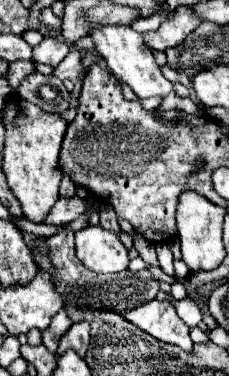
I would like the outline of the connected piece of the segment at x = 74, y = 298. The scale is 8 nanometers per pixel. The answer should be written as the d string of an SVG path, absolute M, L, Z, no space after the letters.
M59 226L59 232L53 236L43 238L47 240L47 256L39 252L39 248L33 248L33 258L39 268L39 272L49 274L55 290L65 302L77 304L77 308L99 308L99 310L109 310L109 312L127 312L131 308L137 308L139 304L151 302L159 290L159 282L151 276L149 270L139 270L139 272L129 272L123 270L113 276L103 276L87 270L77 258L75 258L75 244L73 244L73 232L67 226Z

